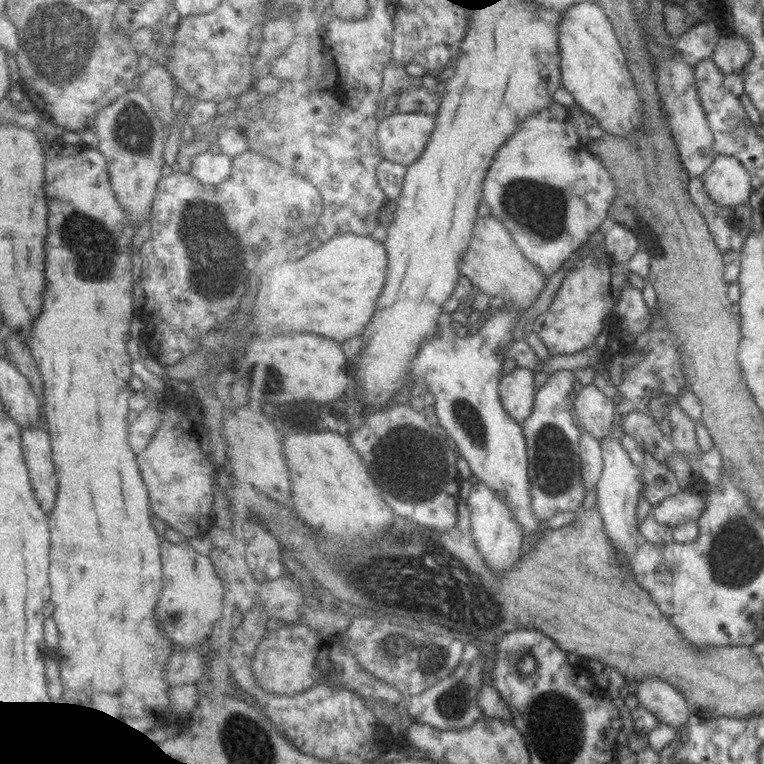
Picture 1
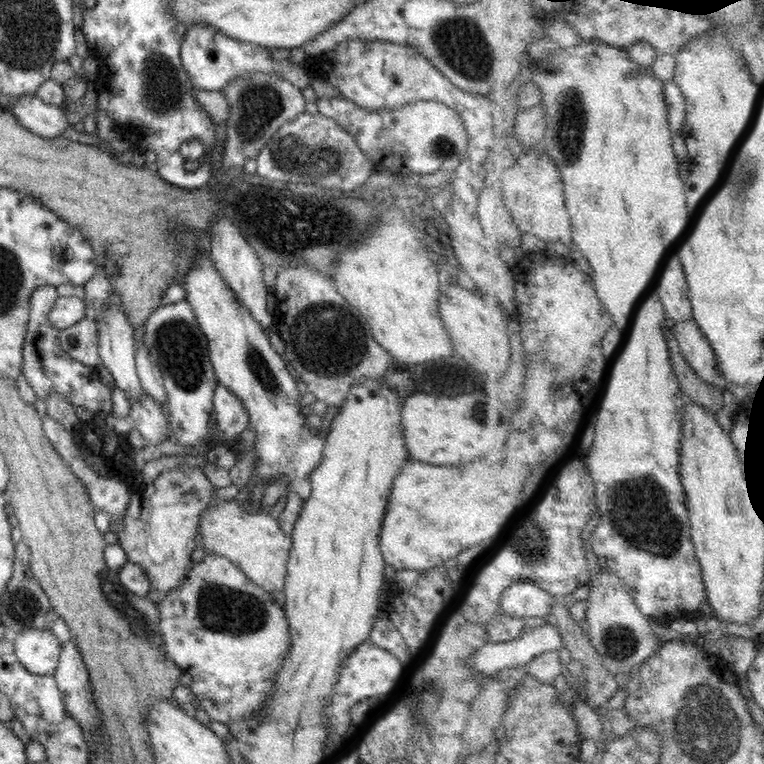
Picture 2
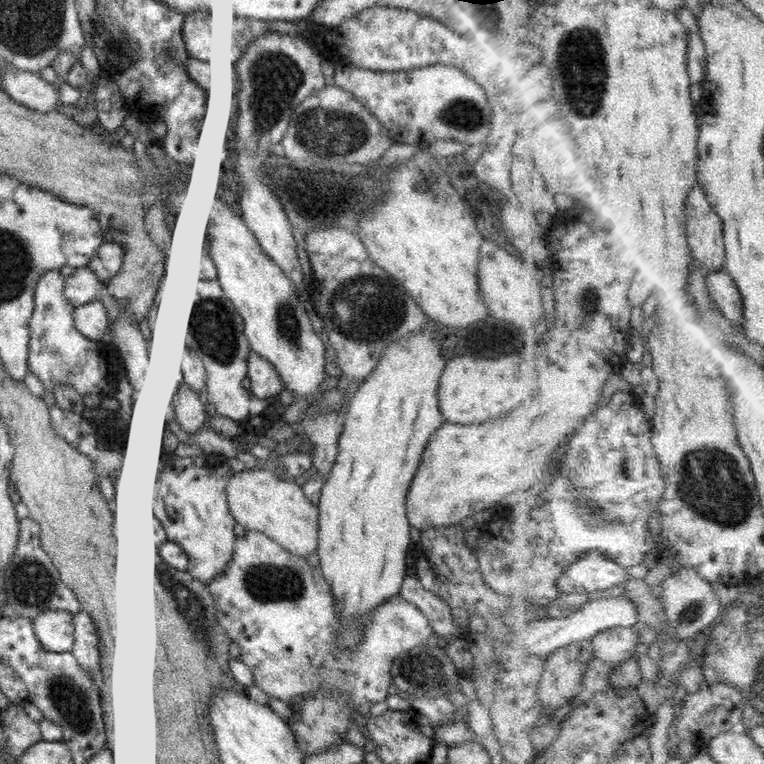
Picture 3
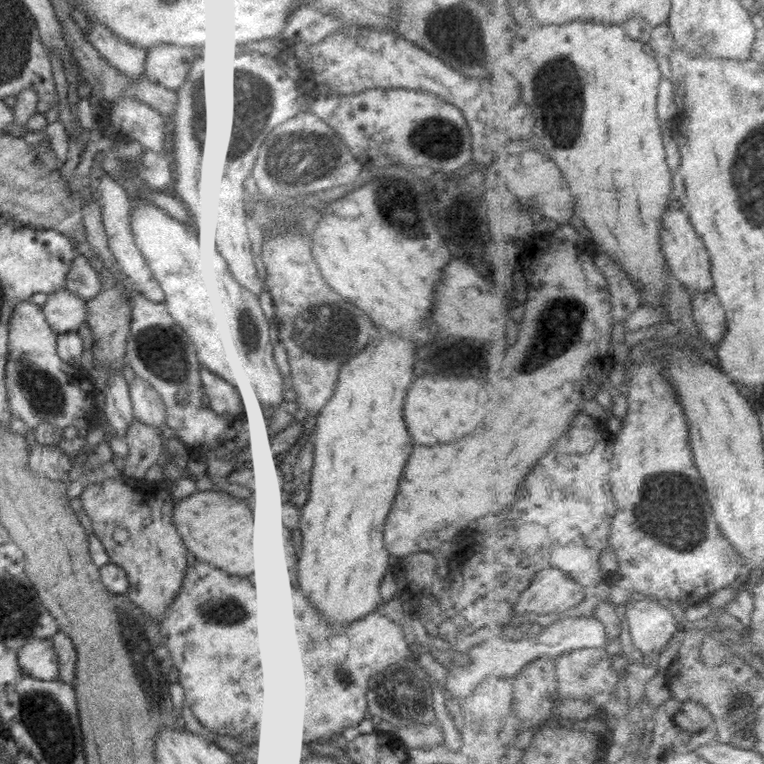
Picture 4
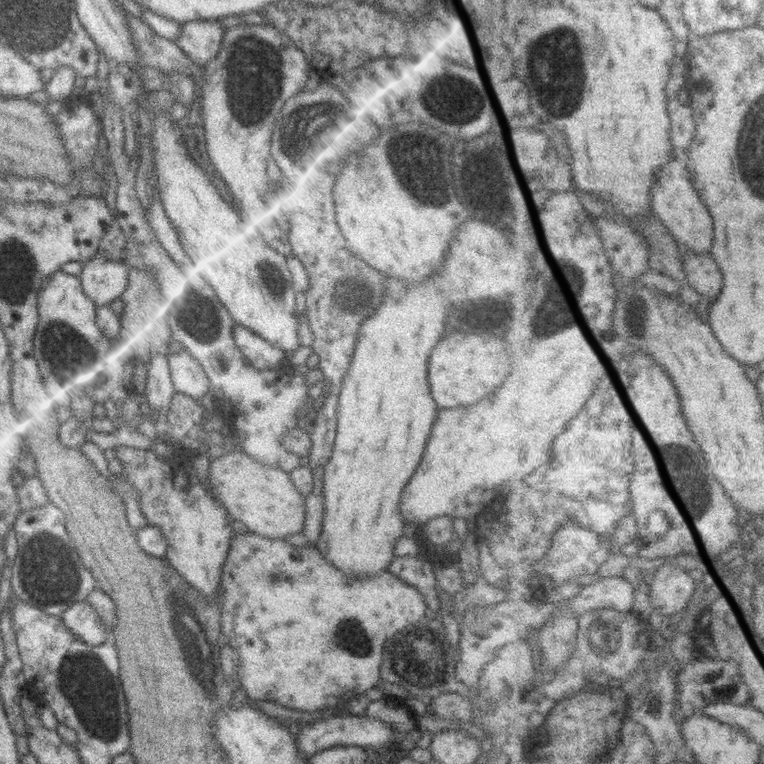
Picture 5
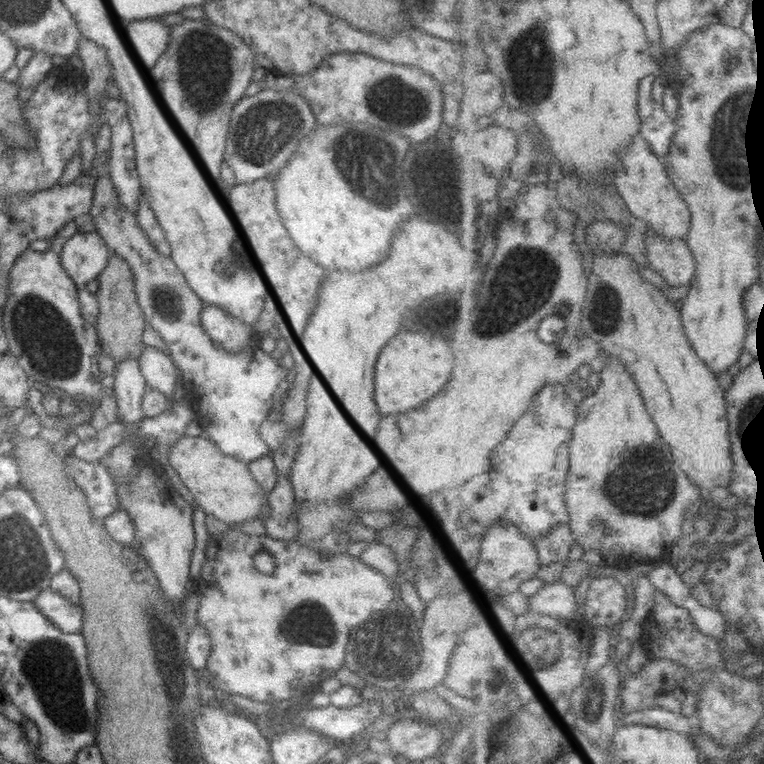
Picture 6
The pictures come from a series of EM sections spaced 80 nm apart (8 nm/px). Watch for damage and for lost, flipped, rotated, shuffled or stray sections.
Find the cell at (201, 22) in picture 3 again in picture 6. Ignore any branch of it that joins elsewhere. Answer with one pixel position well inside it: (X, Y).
(145, 41)

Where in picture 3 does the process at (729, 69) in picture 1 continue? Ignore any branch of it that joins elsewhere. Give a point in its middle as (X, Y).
(49, 763)

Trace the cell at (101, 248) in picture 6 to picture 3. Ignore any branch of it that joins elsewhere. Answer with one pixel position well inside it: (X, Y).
(82, 287)

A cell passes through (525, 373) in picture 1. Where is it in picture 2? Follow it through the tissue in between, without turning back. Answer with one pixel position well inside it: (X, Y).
(230, 417)

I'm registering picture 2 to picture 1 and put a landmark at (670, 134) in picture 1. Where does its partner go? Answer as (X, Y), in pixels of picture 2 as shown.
(98, 693)

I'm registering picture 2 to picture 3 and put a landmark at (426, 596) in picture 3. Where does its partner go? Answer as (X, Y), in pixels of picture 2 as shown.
(398, 638)

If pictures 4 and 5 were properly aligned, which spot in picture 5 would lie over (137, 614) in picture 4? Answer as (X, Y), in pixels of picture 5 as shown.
(178, 579)

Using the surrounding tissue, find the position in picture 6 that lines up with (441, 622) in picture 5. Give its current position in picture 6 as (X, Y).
(408, 611)

